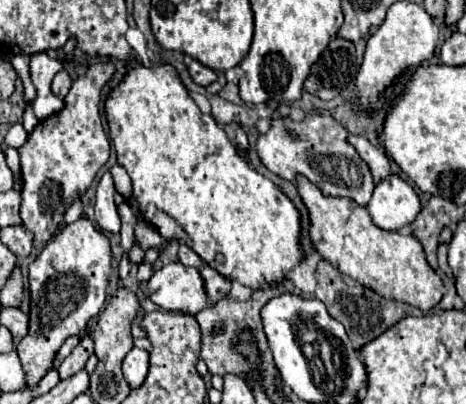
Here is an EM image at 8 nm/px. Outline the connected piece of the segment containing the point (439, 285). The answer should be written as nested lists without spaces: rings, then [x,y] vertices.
[[[296,175],[296,189],[310,215],[312,247],[342,275],[352,277],[386,299],[402,301],[422,311],[430,311],[444,297],[446,287],[426,263],[418,239],[376,227],[368,215],[368,207],[360,207],[348,197],[326,197],[304,175]]]

